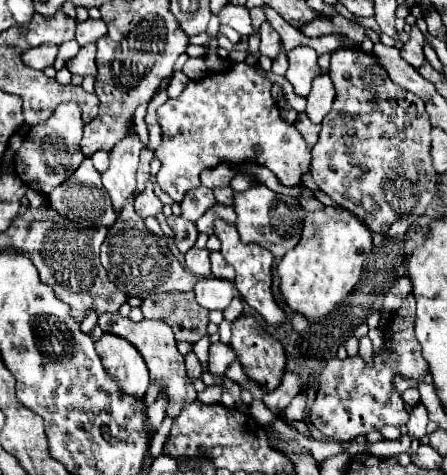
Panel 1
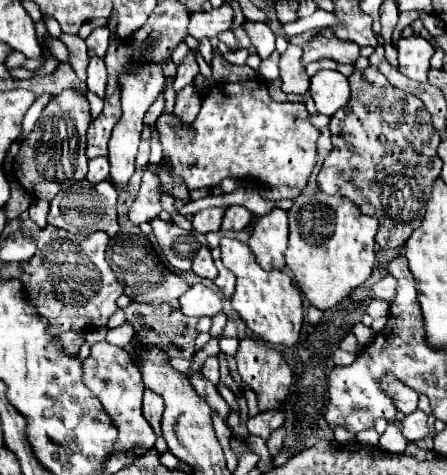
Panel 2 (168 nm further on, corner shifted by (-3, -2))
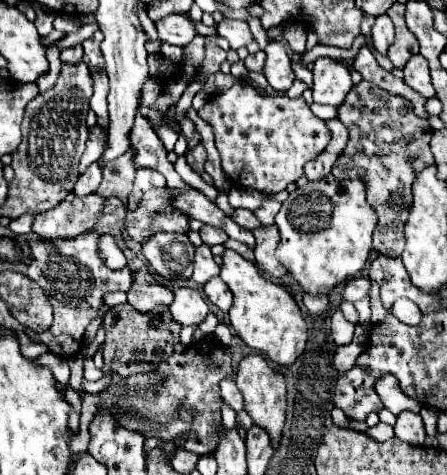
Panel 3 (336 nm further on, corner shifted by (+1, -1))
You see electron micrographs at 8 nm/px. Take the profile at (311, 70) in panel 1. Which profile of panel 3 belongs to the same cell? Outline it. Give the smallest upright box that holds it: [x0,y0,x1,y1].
[263,41,295,91]

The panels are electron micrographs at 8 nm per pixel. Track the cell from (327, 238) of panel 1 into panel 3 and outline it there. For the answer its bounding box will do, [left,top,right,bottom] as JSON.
[275,175,377,293]

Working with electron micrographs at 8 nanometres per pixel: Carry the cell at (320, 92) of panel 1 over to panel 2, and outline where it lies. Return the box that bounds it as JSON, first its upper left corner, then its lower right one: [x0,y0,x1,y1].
[311,70,349,116]

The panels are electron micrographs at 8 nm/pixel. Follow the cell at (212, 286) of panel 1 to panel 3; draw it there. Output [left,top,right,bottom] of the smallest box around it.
[169,289,209,325]

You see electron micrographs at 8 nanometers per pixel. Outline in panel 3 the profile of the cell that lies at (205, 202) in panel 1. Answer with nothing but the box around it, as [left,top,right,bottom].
[199,225,227,247]

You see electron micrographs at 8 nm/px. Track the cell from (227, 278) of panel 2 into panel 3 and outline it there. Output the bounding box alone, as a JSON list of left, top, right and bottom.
[203,277,233,313]

